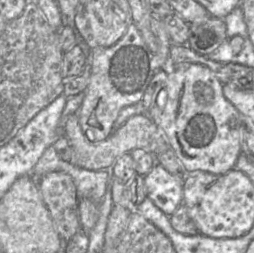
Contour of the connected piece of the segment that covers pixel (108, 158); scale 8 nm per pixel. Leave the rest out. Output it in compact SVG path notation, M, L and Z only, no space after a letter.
M75 113L70 115L65 121L65 136L73 150L72 164L91 171L111 169L117 158L129 154L135 149L142 149L152 155L159 155L170 149L168 139L164 132L150 118L144 115L130 117L105 140L91 142L82 132L78 114Z

